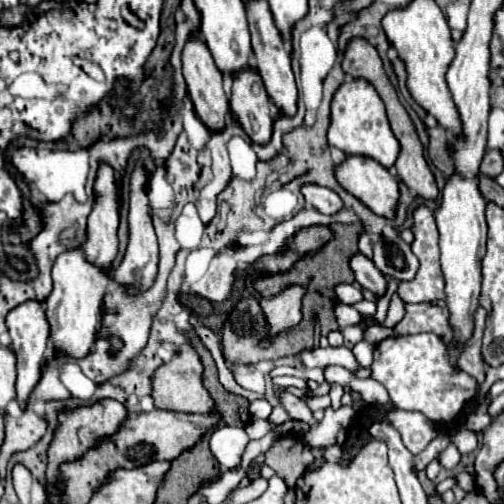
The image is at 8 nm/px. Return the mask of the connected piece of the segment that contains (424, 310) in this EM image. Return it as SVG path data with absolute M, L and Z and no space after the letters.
M404 303L404 319L394 327L394 335L412 335L430 331L436 333L444 343L448 343L448 335L452 335L452 327L448 327L448 311L430 303Z

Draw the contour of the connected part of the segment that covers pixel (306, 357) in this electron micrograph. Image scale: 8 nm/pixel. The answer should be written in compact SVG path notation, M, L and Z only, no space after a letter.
M308 347L302 349L298 355L298 361L306 367L326 367L326 365L342 365L348 371L358 371L358 361L354 359L352 351L348 347Z

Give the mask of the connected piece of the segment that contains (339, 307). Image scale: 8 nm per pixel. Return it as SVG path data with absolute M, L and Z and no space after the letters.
M336 303L336 323L340 323L340 331L348 325L356 325L360 321L360 313L344 303Z

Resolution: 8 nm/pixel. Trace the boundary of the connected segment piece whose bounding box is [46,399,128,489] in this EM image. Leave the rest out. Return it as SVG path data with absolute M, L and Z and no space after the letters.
M100 399L92 405L80 405L74 409L66 409L58 413L58 425L54 429L54 437L48 445L48 471L46 471L46 481L48 485L54 485L54 489L60 489L60 483L56 481L58 477L58 465L64 461L74 461L78 457L82 457L82 453L92 447L100 437L104 435L112 435L120 423L124 421L124 417L128 415L126 407L120 401L114 399Z

